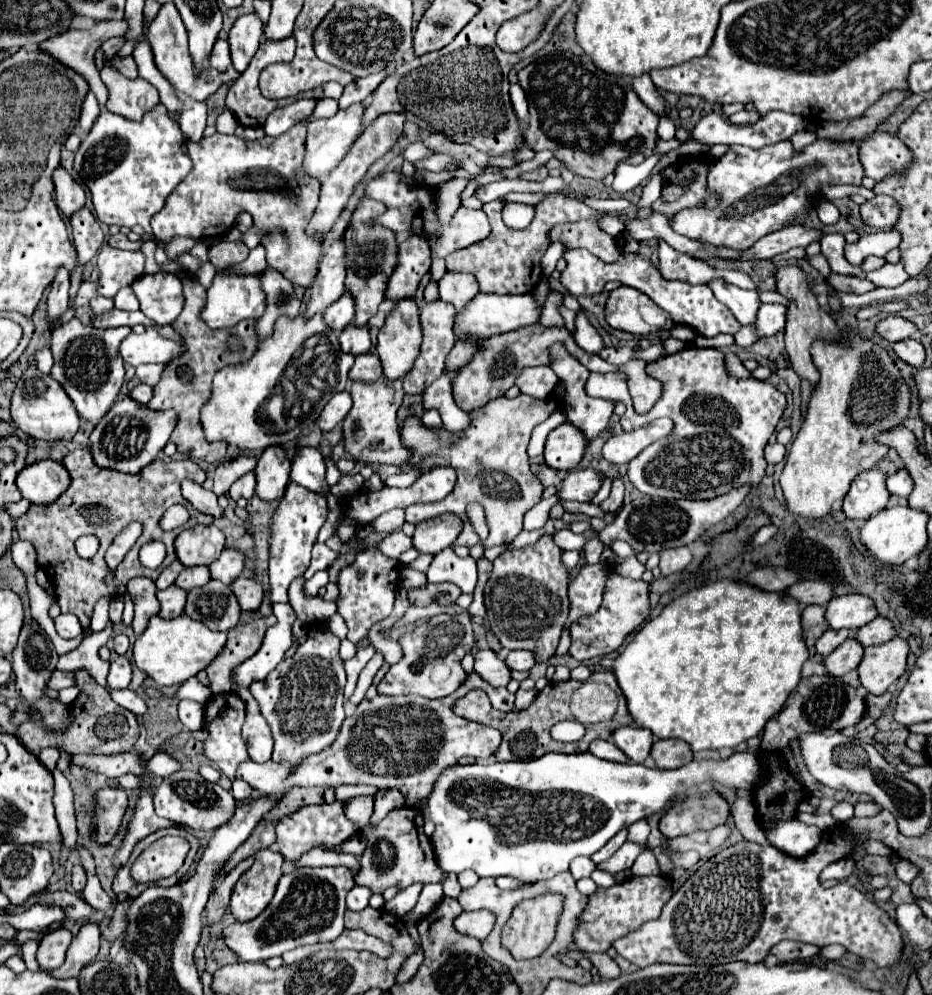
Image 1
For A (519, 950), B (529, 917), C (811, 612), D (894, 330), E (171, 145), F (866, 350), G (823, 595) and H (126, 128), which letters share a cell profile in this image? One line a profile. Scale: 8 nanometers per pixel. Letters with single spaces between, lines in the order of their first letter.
A B
C
D
E H
F
G

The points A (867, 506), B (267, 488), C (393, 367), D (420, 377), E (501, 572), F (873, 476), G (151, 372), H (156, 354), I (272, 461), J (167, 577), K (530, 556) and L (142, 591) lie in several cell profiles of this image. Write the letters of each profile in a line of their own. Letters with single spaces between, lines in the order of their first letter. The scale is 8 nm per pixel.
A F
B I
C
D
E K
G
H
J
L

